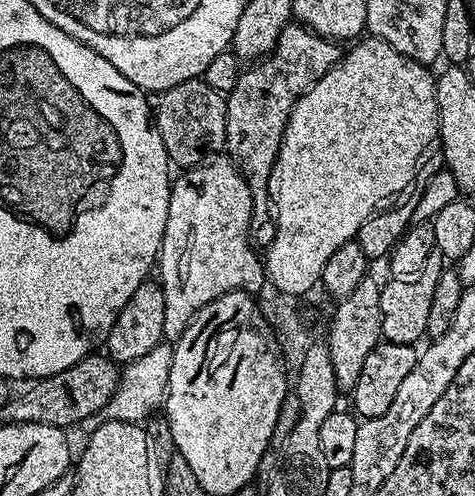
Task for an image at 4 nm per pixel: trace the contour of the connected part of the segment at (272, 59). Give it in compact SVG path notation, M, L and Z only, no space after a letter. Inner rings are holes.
M293 21L279 33L279 41L273 52L256 60L241 72L235 89L231 89L225 101L227 129L225 151L230 163L234 163L247 181L253 198L251 239L258 248L268 249L277 232L277 220L273 217L269 202L269 182L287 121L295 101L307 93L339 62L343 51L334 40L325 39L307 27Z

